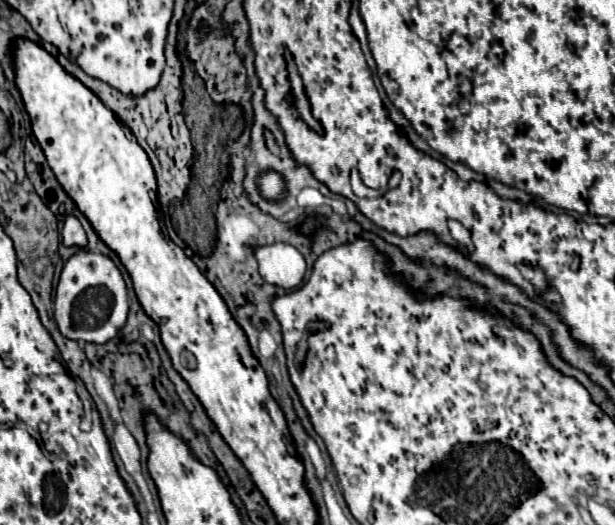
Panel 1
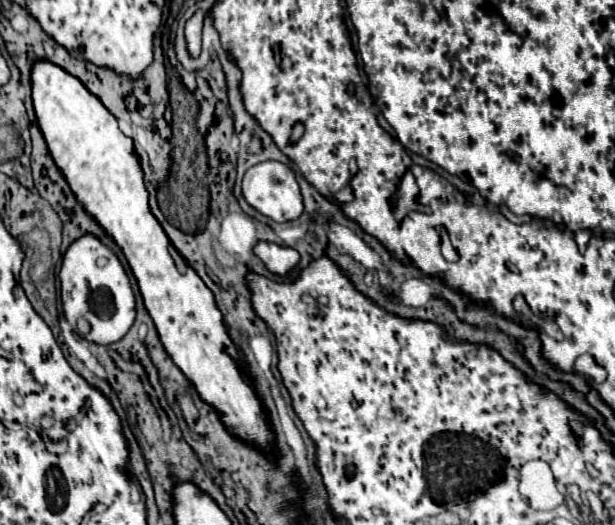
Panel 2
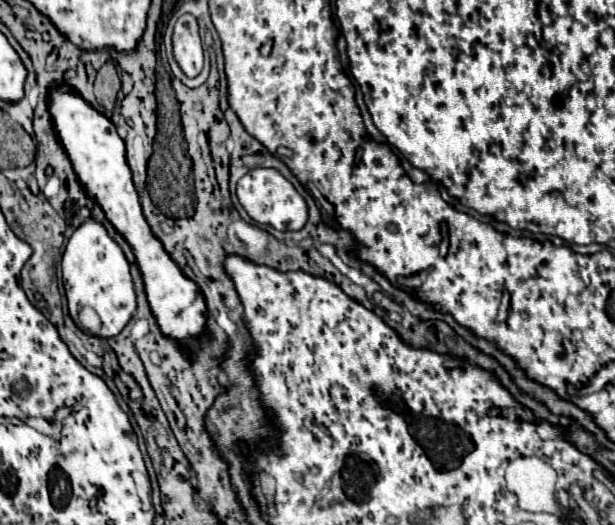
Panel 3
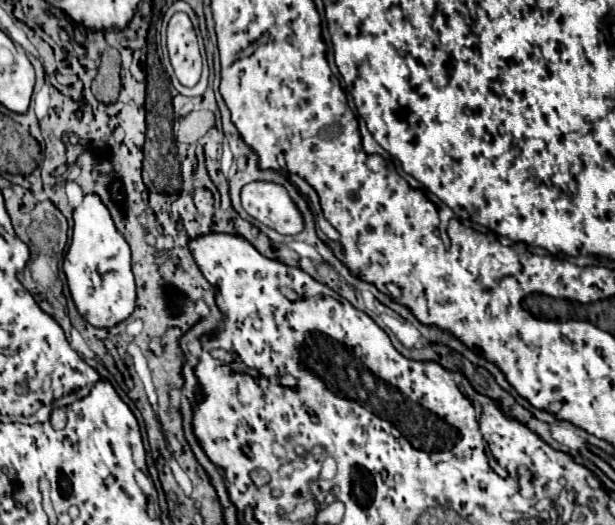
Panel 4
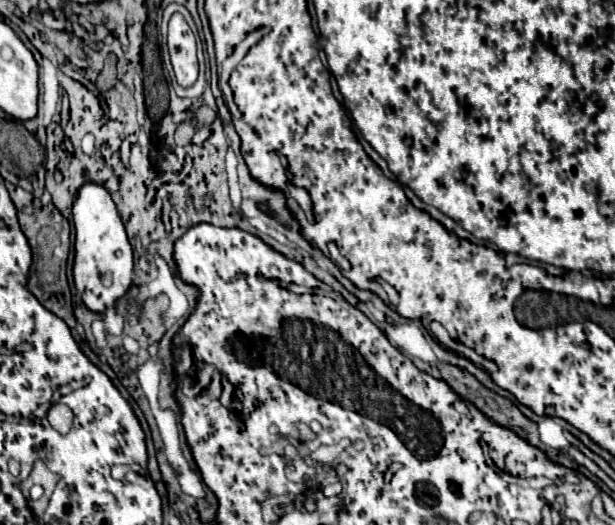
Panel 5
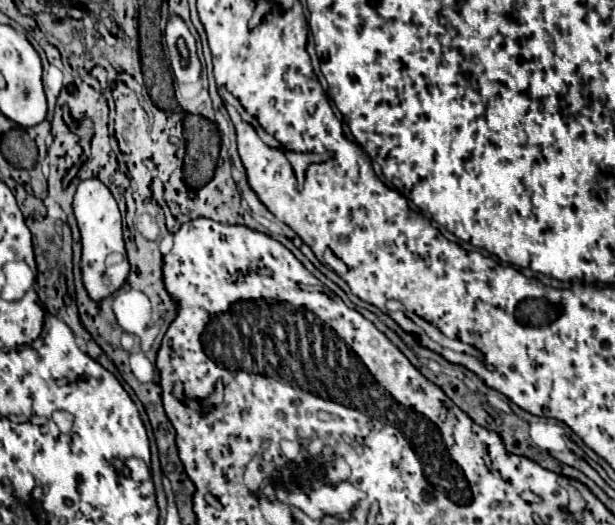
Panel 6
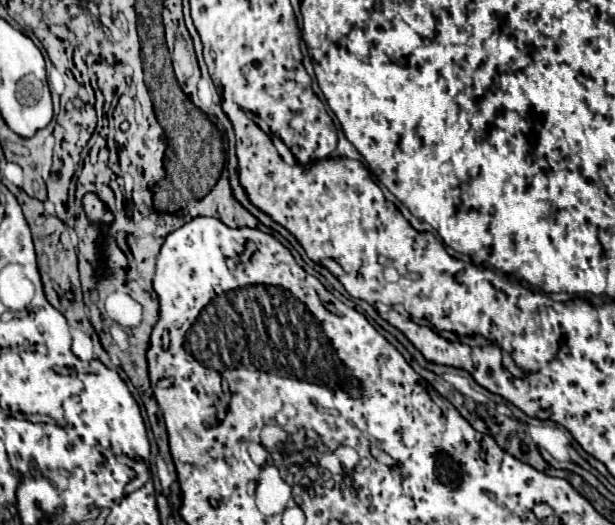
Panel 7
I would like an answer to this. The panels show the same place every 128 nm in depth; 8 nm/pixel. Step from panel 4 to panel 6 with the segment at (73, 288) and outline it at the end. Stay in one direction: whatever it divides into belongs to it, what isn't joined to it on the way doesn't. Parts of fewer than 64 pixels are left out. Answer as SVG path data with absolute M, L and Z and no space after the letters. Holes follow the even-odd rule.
M96 178L80 182L74 194L74 214L82 234L82 278L84 288L92 300L100 300L116 292L126 280L130 265L124 240L122 240L122 218L110 190Z

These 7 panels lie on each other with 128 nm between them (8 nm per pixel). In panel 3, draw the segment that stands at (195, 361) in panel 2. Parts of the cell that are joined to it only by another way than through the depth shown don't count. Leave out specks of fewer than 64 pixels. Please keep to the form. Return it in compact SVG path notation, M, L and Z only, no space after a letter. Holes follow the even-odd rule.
M68 86L50 90L50 114L54 118L58 140L72 160L78 180L88 190L88 194L98 200L98 204L106 212L106 218L132 246L144 278L146 296L160 330L180 344L186 344L190 338L200 336L206 326L206 306L202 292L190 278L186 278L178 270L178 266L164 252L162 244L144 220L140 200L132 184L132 174L126 164L124 140L118 136L114 124L104 114L96 112L90 104L86 104L76 92L70 92Z

